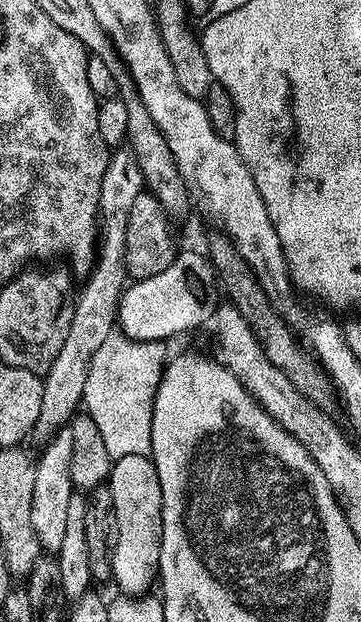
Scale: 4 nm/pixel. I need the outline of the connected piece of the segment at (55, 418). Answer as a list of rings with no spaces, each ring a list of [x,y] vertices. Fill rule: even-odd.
[[[114,152],[109,158],[109,166],[103,175],[101,188],[101,211],[99,217],[99,240],[97,255],[89,276],[84,278],[77,303],[71,307],[67,335],[55,363],[43,375],[43,407],[39,407],[36,432],[52,435],[74,416],[76,405],[83,401],[83,387],[87,383],[87,371],[99,343],[107,339],[115,329],[115,316],[121,294],[127,285],[125,272],[125,244],[127,243],[127,215],[135,195],[143,192],[143,178],[132,152]]]

